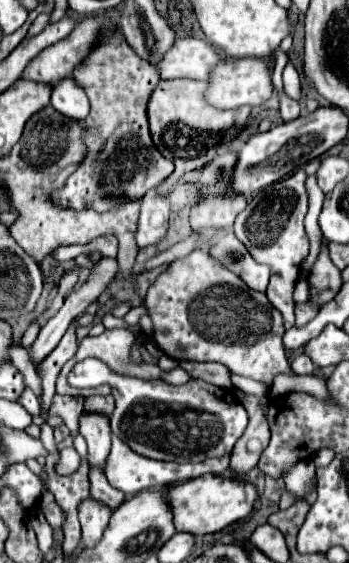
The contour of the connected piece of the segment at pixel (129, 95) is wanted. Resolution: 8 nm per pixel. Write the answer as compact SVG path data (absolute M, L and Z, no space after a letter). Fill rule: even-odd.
M108 21L102 27L98 45L74 69L72 77L84 87L90 99L90 115L84 121L88 153L64 189L54 193L54 199L72 209L92 207L96 211L108 211L122 201L144 197L148 189L160 185L174 171L174 163L158 153L148 131L146 101L160 81L156 69L138 57L120 29Z

